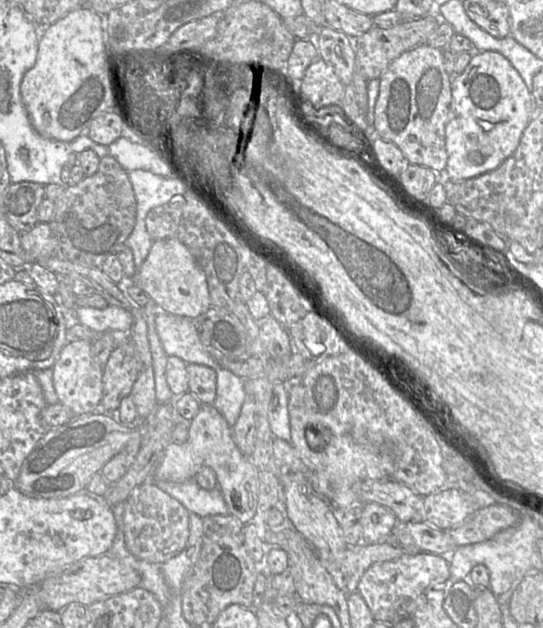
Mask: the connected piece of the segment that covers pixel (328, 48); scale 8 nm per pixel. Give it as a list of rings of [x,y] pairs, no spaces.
[[[329,25],[318,28],[319,57],[331,65],[343,85],[352,83],[357,57],[354,40]]]

